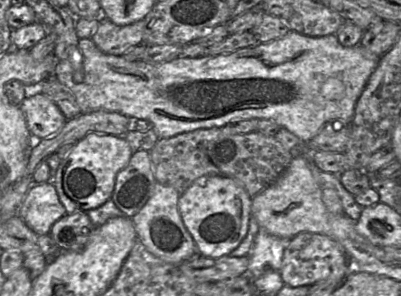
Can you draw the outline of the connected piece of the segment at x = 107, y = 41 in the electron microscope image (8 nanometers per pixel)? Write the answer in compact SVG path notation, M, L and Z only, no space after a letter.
M102 16L91 40L104 54L122 56L131 48L143 44L145 27L144 19L119 26Z

